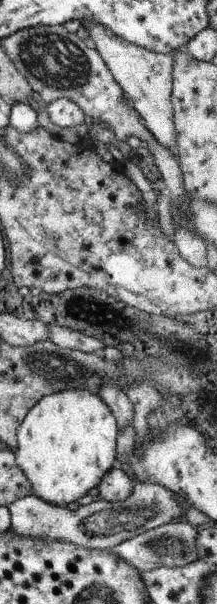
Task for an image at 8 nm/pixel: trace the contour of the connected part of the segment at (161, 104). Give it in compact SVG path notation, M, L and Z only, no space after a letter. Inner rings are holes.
M84 18L81 24L96 44L95 49L110 69L114 80L122 86L122 90L128 95L131 106L142 116L142 121L152 136L158 140L158 144L162 144L162 146L166 146L176 153L176 126L174 126L174 110L171 98L174 54L178 54L180 49L176 48L168 54L155 53L126 42L124 38L114 34L110 28L106 28L100 22L94 22L90 18Z

